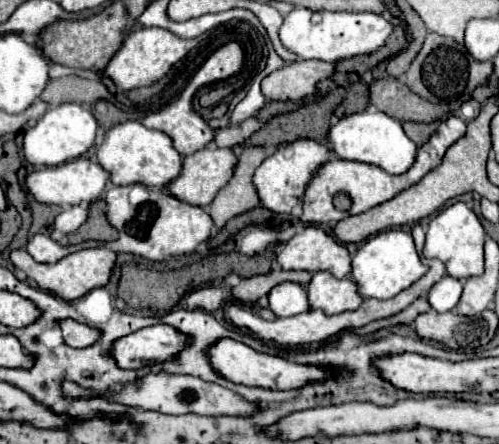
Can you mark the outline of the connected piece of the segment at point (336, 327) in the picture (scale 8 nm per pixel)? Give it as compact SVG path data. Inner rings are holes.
M424 259L424 263L428 265L428 273L418 279L418 283L410 285L406 291L398 293L394 299L386 299L386 301L380 301L380 299L364 299L364 303L360 305L360 309L356 311L344 311L344 313L338 313L338 315L326 315L324 311L318 311L318 309L310 309L302 315L294 315L294 317L286 317L286 319L276 319L276 321L266 321L250 311L244 311L240 309L238 305L230 305L228 307L228 317L230 321L236 325L236 327L248 327L252 333L256 333L260 339L264 341L276 341L280 345L286 345L286 347L298 347L298 345L310 345L310 343L322 343L326 339L330 339L332 335L336 333L342 333L342 331L350 331L350 329L358 329L358 327L364 327L366 323L370 321L376 321L376 319L386 319L386 317L392 317L400 311L404 311L410 303L414 303L418 297L426 295L432 285L436 285L444 275L446 275L446 265L440 261L440 259Z

